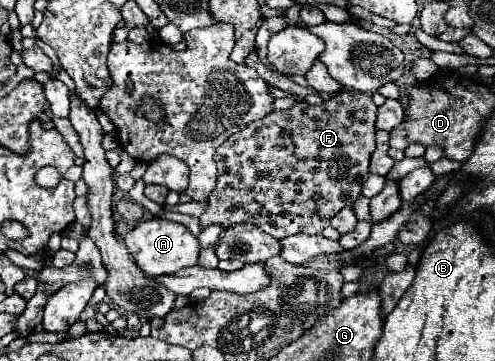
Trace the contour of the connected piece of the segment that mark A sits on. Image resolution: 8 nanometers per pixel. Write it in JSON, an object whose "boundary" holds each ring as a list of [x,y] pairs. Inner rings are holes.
{"boundary":[[[166,219],[142,221],[132,231],[126,233],[124,241],[126,241],[130,253],[134,255],[136,265],[152,277],[172,275],[184,267],[192,267],[198,263],[198,253],[200,253],[198,239],[184,225],[174,223],[174,221],[166,221]]]}

